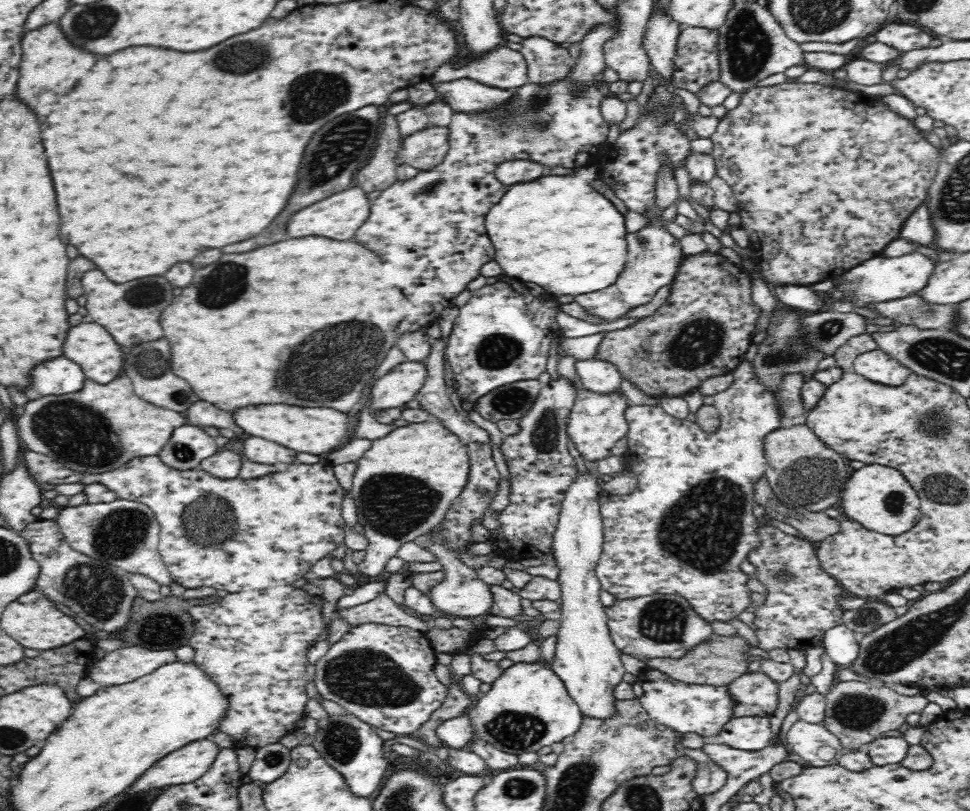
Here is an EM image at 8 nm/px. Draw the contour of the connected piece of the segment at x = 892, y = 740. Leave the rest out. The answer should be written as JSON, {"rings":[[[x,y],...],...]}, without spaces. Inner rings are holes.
{"rings":[[[903,737],[878,738],[863,748],[875,766],[897,766],[909,750]]]}

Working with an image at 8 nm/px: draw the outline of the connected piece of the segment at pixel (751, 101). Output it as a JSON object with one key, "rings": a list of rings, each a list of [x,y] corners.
{"rings":[[[789,80],[770,87],[752,87],[742,96],[740,104],[720,119],[716,132],[712,134],[710,140],[717,175],[734,191],[738,212],[743,214],[741,228],[748,233],[750,239],[748,248],[753,262],[758,266],[762,277],[768,283],[777,286],[812,286],[822,280],[836,279],[862,262],[880,256],[890,242],[900,239],[901,229],[908,217],[926,201],[926,192],[936,176],[940,154],[940,151],[924,138],[912,120],[890,110],[878,96],[868,96],[836,86],[796,83]]]}

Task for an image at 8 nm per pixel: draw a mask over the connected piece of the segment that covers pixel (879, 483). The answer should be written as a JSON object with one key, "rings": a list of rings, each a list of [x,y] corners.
{"rings":[[[869,464],[852,471],[843,487],[839,509],[842,517],[883,535],[898,536],[916,526],[921,517],[921,499],[898,469]]]}

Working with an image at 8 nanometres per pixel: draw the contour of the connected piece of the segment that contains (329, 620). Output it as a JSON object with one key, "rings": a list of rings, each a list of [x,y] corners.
{"rings":[[[336,577],[314,579],[311,583],[322,589],[322,608],[320,608],[322,632],[316,638],[316,642],[320,642],[322,640],[325,641],[329,637],[329,633],[334,630],[335,619],[332,617],[338,609],[338,600],[343,595],[344,586]]]}

